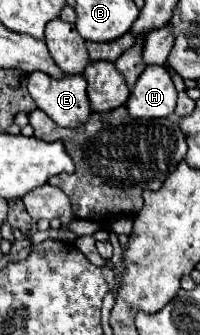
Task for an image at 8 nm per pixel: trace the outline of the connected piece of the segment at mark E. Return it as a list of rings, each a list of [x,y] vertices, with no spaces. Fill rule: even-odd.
[[[33,72],[27,88],[37,108],[43,110],[57,126],[75,128],[91,114],[87,82],[81,74],[55,80],[43,72]]]

